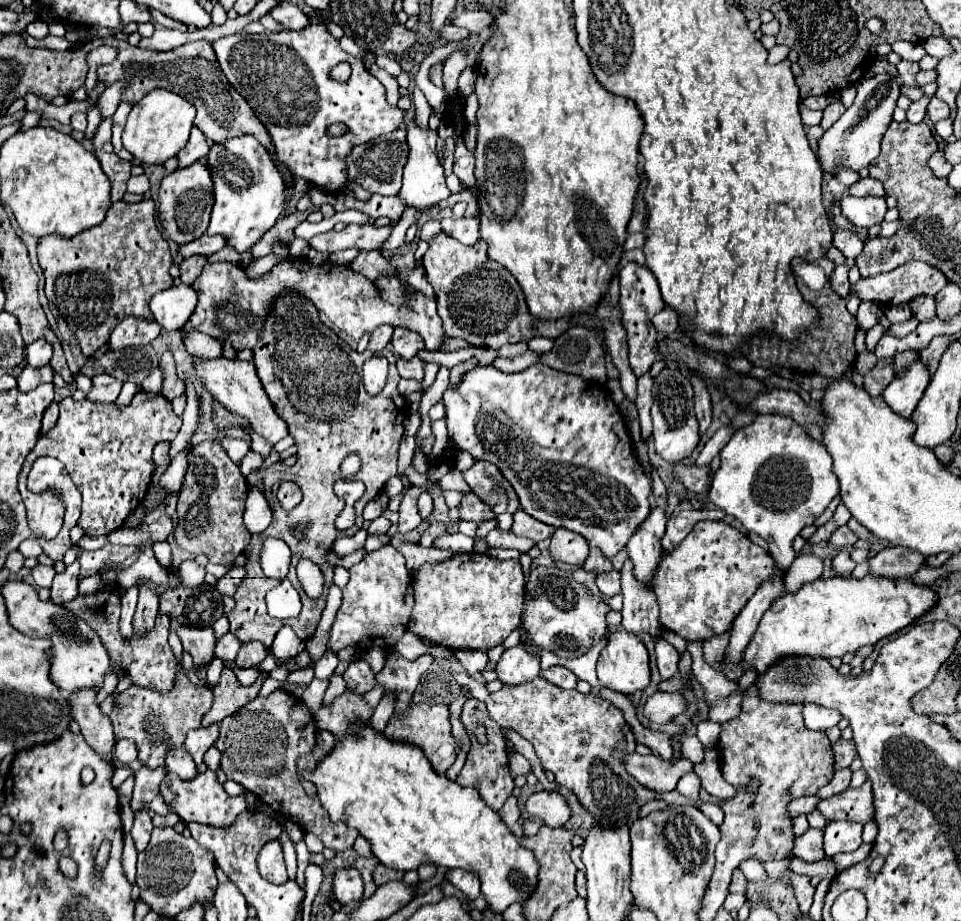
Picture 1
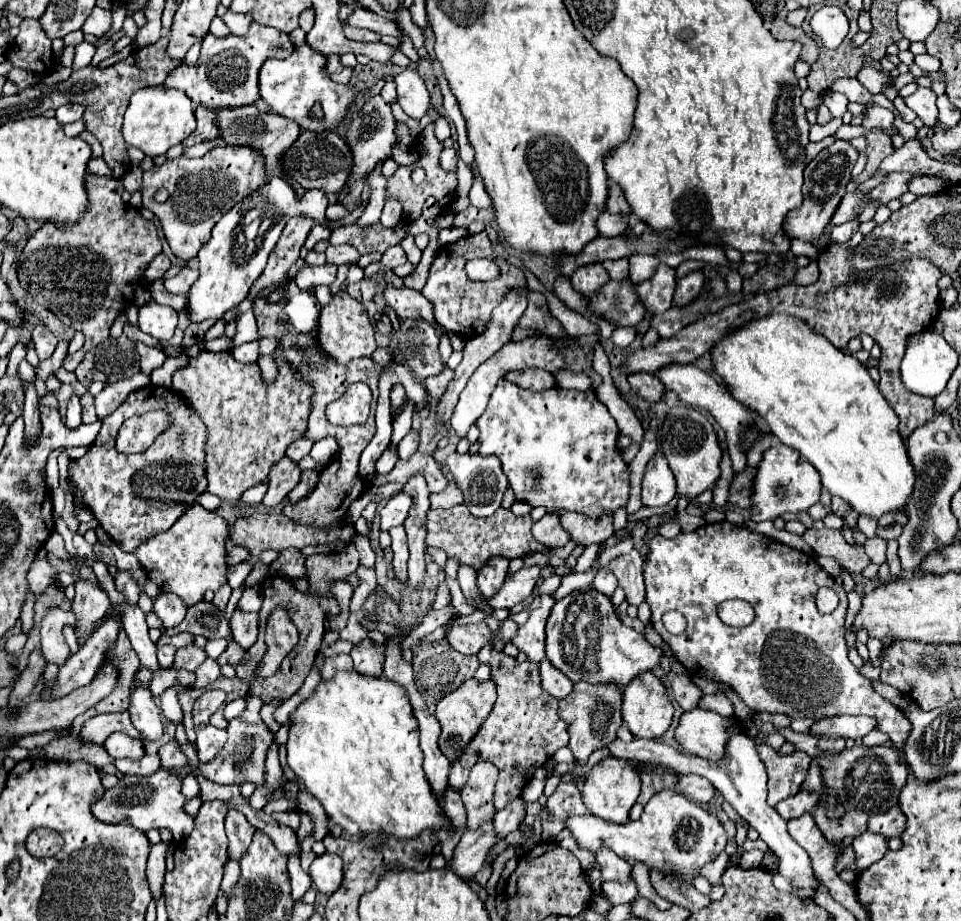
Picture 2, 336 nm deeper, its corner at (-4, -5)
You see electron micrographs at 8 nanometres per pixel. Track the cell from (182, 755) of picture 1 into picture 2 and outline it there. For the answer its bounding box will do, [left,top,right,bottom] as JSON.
[129,685,163,739]

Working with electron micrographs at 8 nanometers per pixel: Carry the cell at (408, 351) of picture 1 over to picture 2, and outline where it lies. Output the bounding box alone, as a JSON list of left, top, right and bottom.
[399,319,445,379]

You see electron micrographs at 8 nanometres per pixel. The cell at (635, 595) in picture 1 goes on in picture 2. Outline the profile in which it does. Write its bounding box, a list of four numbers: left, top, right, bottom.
[609,549,645,605]

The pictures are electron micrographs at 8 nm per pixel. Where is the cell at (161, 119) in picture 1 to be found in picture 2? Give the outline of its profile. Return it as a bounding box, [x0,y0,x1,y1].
[123,87,195,157]

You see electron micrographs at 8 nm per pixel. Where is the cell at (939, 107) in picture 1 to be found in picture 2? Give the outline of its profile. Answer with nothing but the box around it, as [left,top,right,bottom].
[905,87,937,127]

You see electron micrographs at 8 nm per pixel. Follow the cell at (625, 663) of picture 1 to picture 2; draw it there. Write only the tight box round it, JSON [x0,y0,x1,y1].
[623,673,673,739]

